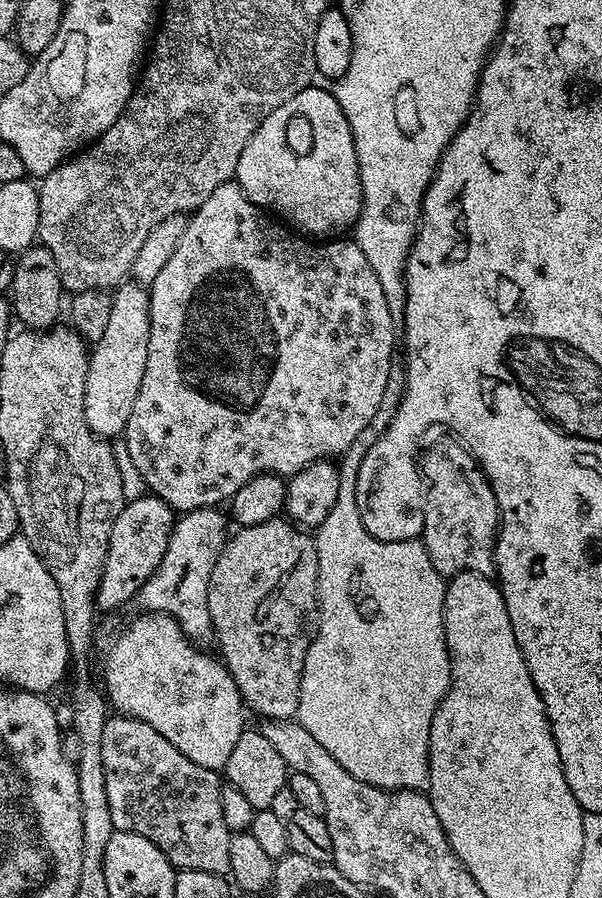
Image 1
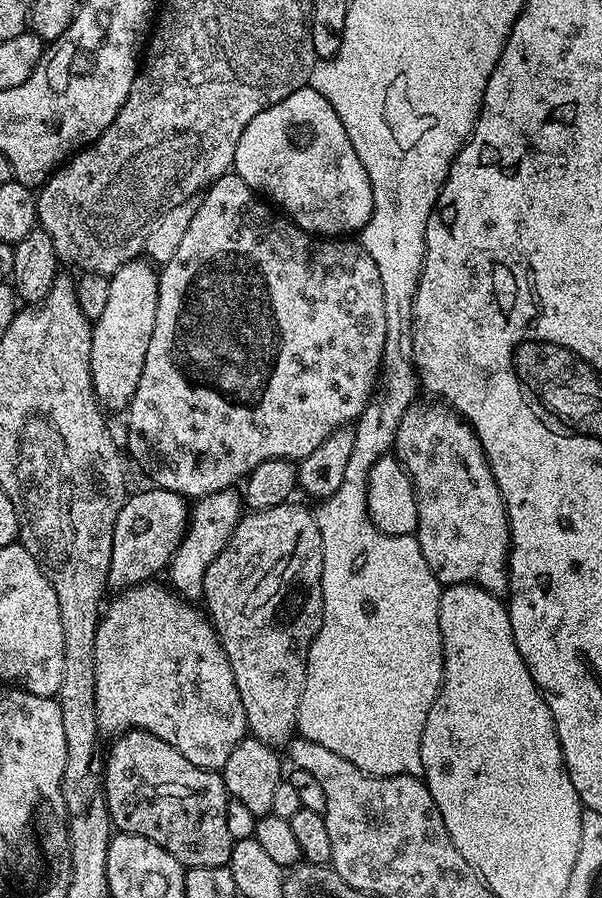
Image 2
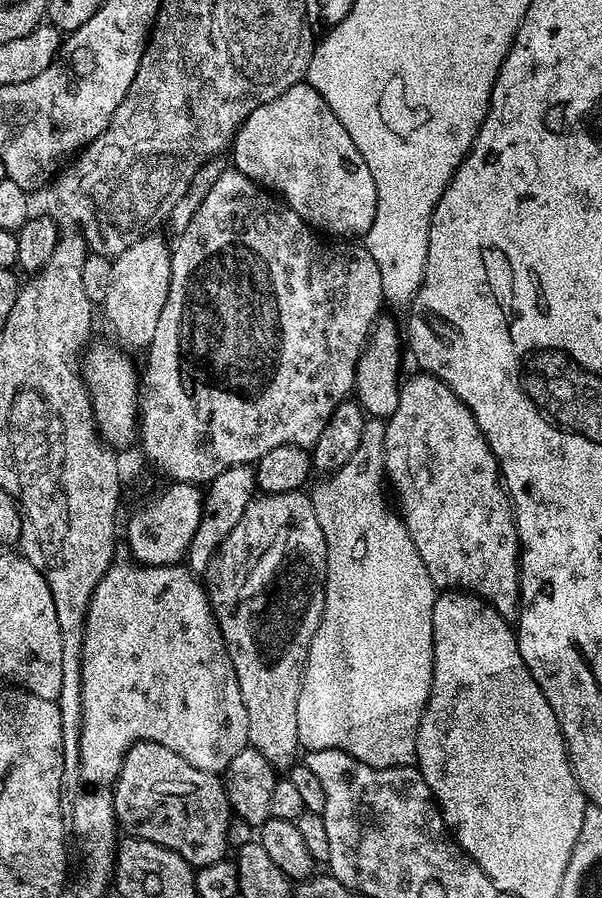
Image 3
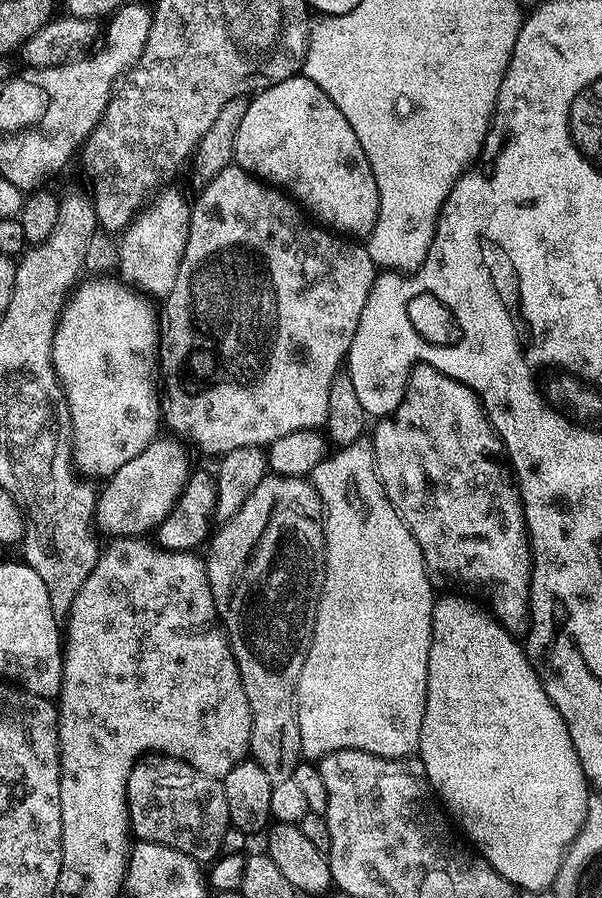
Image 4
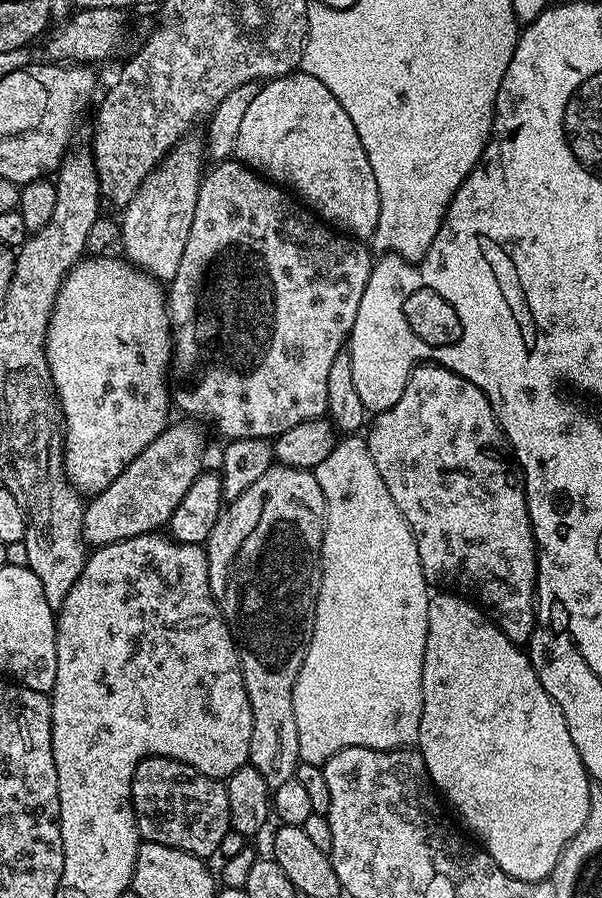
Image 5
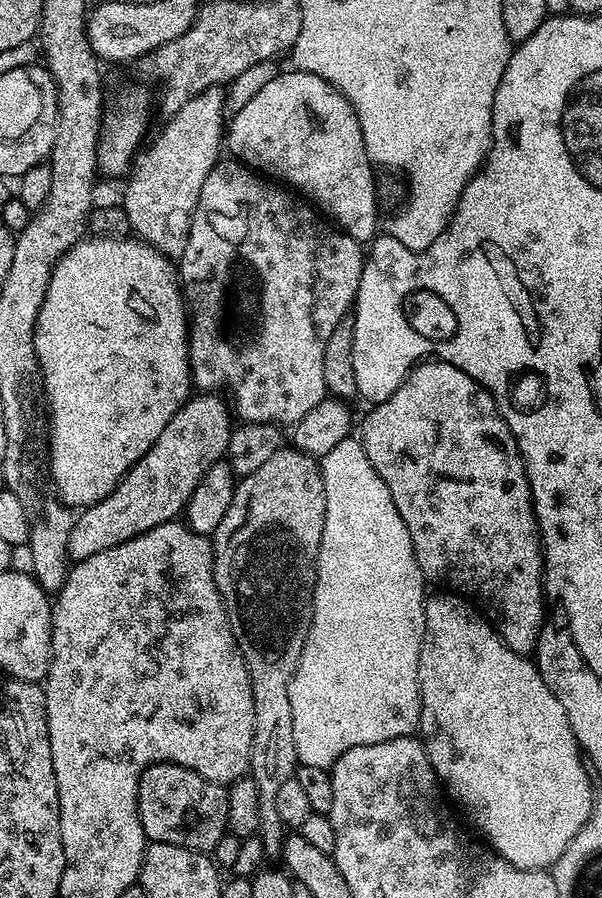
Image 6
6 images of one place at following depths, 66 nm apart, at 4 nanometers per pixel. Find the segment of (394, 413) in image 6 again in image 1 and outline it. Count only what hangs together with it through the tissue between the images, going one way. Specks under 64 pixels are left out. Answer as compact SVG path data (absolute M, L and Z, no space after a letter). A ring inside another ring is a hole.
M451 442L452 444L436 444L428 453L422 456L422 480L426 485L424 489L424 531L422 533L422 543L424 549L430 554L430 562L434 566L434 570L438 570L438 574L445 578L457 576L459 572L477 572L483 576L492 576L496 570L496 533L500 527L500 511L498 510L498 502L494 498L494 490L490 486L490 482L485 478L483 470L472 456L471 452L459 442Z

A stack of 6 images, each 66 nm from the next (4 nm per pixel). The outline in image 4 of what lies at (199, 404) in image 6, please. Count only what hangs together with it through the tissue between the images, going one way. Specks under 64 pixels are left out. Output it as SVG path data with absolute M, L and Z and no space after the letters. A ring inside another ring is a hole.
M157 438L142 450L126 466L107 477L105 488L99 491L96 501L96 517L101 533L109 532L112 538L140 538L146 531L159 527L161 521L172 512L172 507L184 493L188 484L190 467L181 445L173 439Z

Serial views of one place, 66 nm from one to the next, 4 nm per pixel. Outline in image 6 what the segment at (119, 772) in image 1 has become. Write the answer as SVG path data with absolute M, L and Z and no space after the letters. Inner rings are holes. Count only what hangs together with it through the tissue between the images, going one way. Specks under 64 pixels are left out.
M177 764L150 765L138 782L136 805L144 835L154 844L173 844L208 854L215 849L216 843L229 831L228 788L223 784L215 784L212 780L202 778L202 774L198 774L186 766L178 766Z

